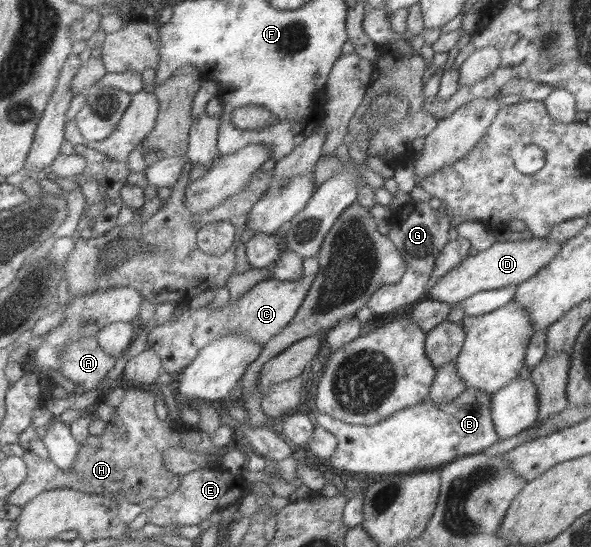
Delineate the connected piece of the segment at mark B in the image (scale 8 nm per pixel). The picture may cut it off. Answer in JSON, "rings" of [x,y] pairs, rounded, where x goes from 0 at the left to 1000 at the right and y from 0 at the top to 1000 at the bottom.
{"rings":[[[790,709],[760,735],[733,735],[723,728],[699,742],[672,750],[643,773],[628,779],[591,775],[540,751],[535,759],[536,775],[558,790],[570,806],[565,828],[553,839],[553,852],[591,863],[592,872],[594,867],[611,870],[616,878],[631,867],[658,868],[724,859],[733,852],[756,848],[768,837],[816,826],[843,806],[831,771],[829,724],[831,720],[821,720],[805,709]]]}

